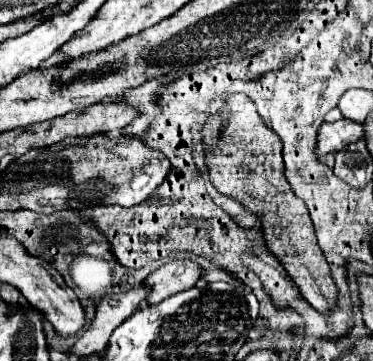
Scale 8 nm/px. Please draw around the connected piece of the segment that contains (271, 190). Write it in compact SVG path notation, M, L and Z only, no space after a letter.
M231 94L225 102L225 108L219 114L207 118L203 136L207 144L207 168L215 188L221 194L241 200L259 216L267 246L273 254L277 254L287 270L287 276L295 280L305 300L319 314L329 318L337 306L339 290L331 278L329 262L317 246L307 206L293 194L285 178L279 136L261 122L255 104L245 94Z

